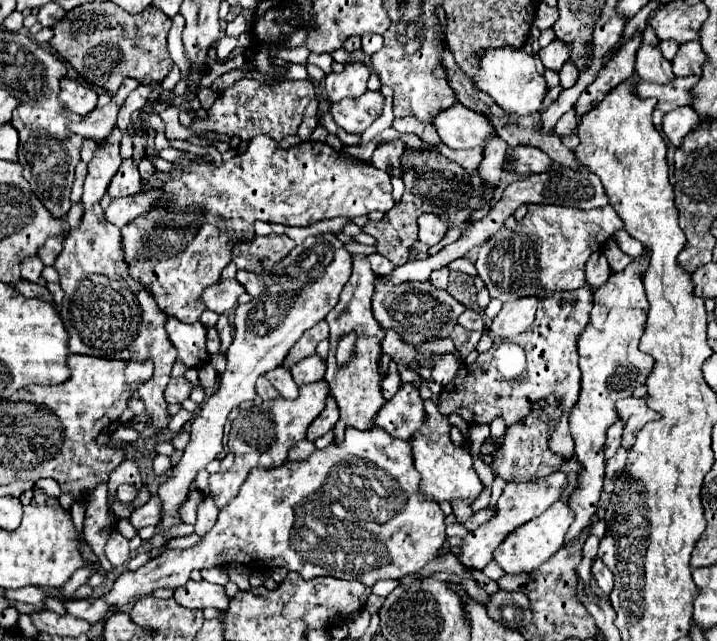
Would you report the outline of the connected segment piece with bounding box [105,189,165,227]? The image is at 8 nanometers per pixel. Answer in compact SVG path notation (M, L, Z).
M161 189L157 191L147 191L147 193L139 193L139 195L133 195L133 197L121 197L121 199L113 199L113 203L105 209L105 215L107 215L107 221L117 225L117 227L123 227L127 225L129 221L149 213L151 209L157 207L159 201L163 201L165 193Z

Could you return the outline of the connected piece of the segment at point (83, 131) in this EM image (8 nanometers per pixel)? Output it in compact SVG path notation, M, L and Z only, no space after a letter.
M127 77L127 79L121 83L119 91L111 97L111 101L109 101L105 107L97 107L97 109L91 111L91 115L87 115L81 123L71 123L69 129L71 129L73 133L83 135L85 139L93 139L93 141L107 137L107 135L113 131L113 127L117 125L117 113L119 113L119 109L123 107L125 99L127 99L129 93L135 91L137 87L139 87L139 81Z

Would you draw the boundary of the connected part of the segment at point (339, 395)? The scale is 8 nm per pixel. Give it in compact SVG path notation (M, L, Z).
M353 255L353 275L347 281L347 285L343 287L339 303L327 315L327 323L331 329L329 341L335 339L335 335L345 335L347 331L355 331L359 335L359 355L355 355L355 359L351 359L351 363L347 367L339 367L335 361L335 351L329 349L325 381L329 383L329 391L335 397L339 411L341 411L341 417L333 429L335 443L343 441L347 427L369 429L373 425L375 415L385 405L385 397L381 393L381 375L377 371L377 361L383 355L381 341L385 339L385 331L379 327L379 323L375 323L375 317L371 315L373 287L375 287L375 273L371 271L367 257L365 255Z

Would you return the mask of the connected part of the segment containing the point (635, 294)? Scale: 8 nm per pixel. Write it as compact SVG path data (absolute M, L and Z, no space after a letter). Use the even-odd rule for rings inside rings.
M647 249L639 259L633 259L623 271L611 273L611 277L593 293L595 307L591 311L591 321L577 341L579 367L583 377L579 401L569 415L569 427L575 441L573 457L585 469L579 473L579 487L569 497L569 507L575 511L575 521L569 527L567 541L573 541L597 511L605 479L605 431L619 419L615 403L619 399L625 399L627 395L633 395L633 391L645 383L655 365L655 359L651 359L651 355L647 353L641 353L637 347L643 335L649 309L643 289L643 271L649 267L649 261L651 255Z

